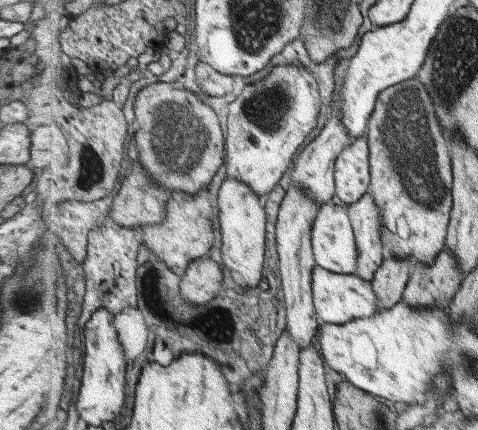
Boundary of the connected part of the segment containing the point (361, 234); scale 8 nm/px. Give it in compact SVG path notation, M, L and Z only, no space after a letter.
M367 193L348 208L359 247L358 269L354 274L370 281L374 279L387 256L382 239L383 216L380 215L380 209L374 200L374 196Z

